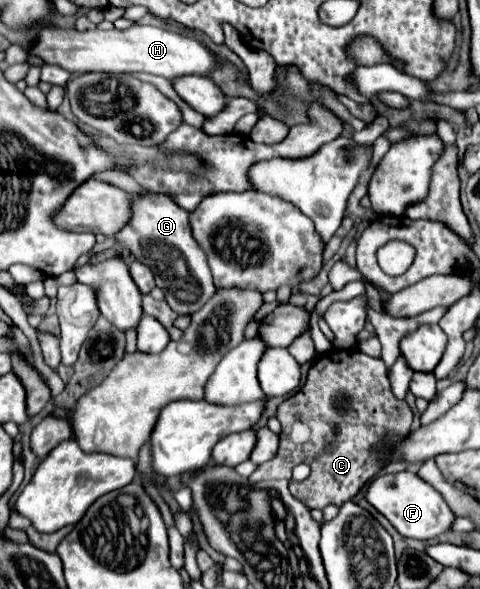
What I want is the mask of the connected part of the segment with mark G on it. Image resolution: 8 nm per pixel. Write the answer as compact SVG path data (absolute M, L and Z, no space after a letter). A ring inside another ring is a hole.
M161 192L131 196L131 220L113 236L113 240L139 262L153 268L151 272L155 274L155 282L159 288L163 288L165 300L175 312L193 314L215 294L217 288L207 266L207 256L191 236L189 212L181 208L173 196ZM177 260L185 260L185 272L177 270Z

